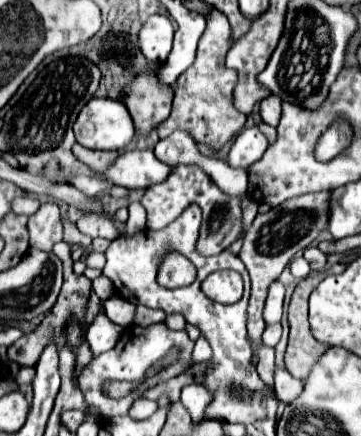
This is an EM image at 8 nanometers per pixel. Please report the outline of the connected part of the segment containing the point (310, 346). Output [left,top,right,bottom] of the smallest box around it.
[285,265,345,381]

